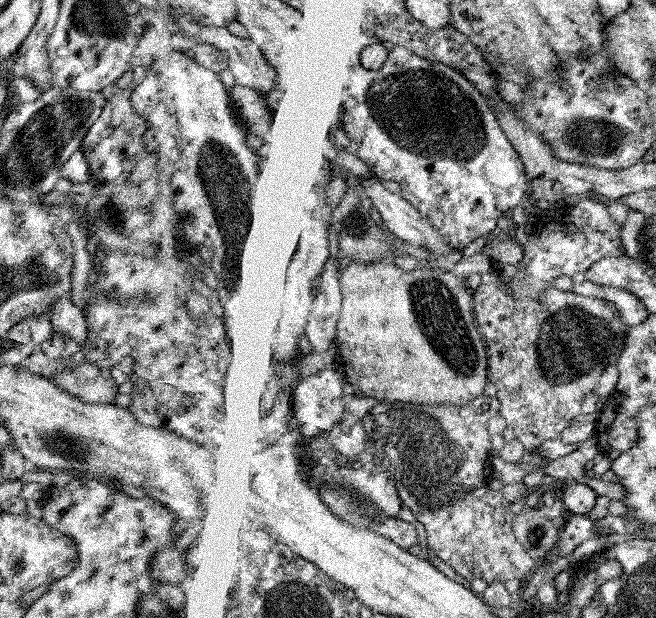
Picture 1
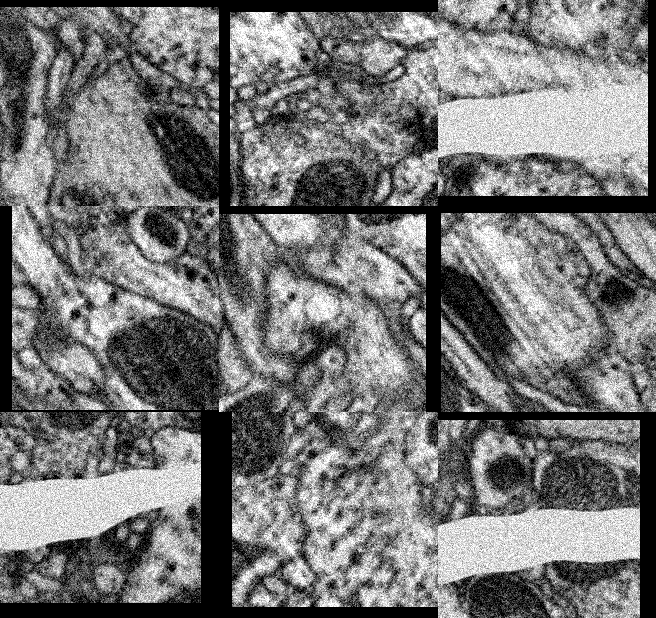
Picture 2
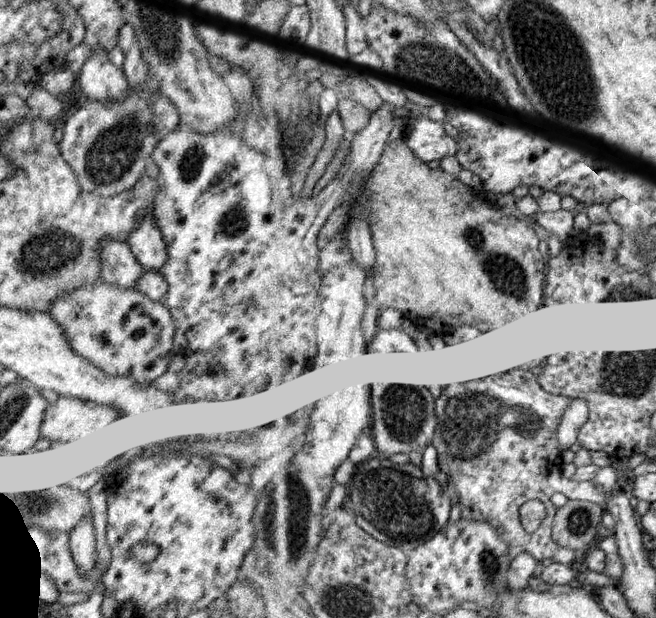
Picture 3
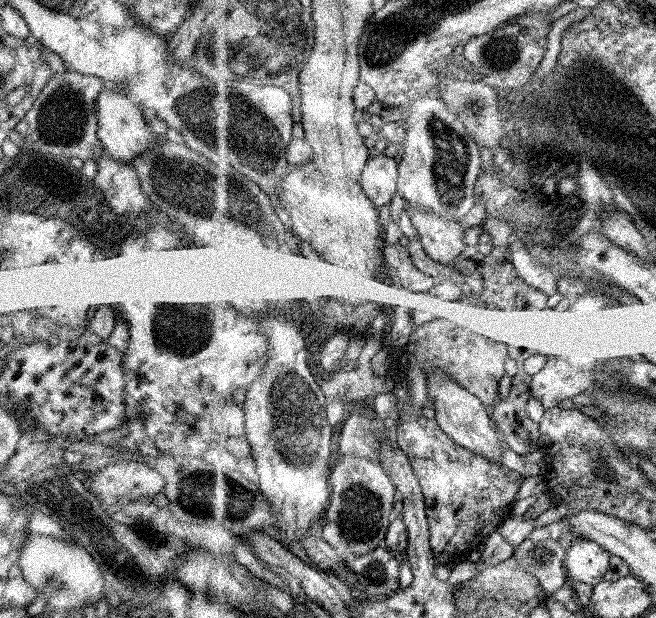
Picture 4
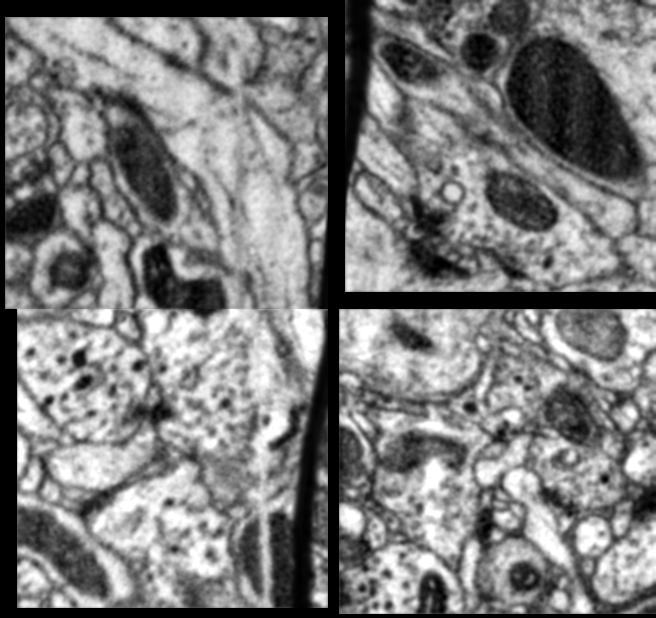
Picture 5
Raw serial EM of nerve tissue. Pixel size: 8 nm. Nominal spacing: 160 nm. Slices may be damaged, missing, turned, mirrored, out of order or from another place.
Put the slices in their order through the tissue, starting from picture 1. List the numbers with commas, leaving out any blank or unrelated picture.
1, 2, 3, 5, 4

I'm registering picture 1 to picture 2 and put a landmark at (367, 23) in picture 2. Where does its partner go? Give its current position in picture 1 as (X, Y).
(598, 177)

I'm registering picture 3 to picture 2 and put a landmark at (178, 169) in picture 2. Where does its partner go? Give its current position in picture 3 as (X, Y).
(495, 279)

